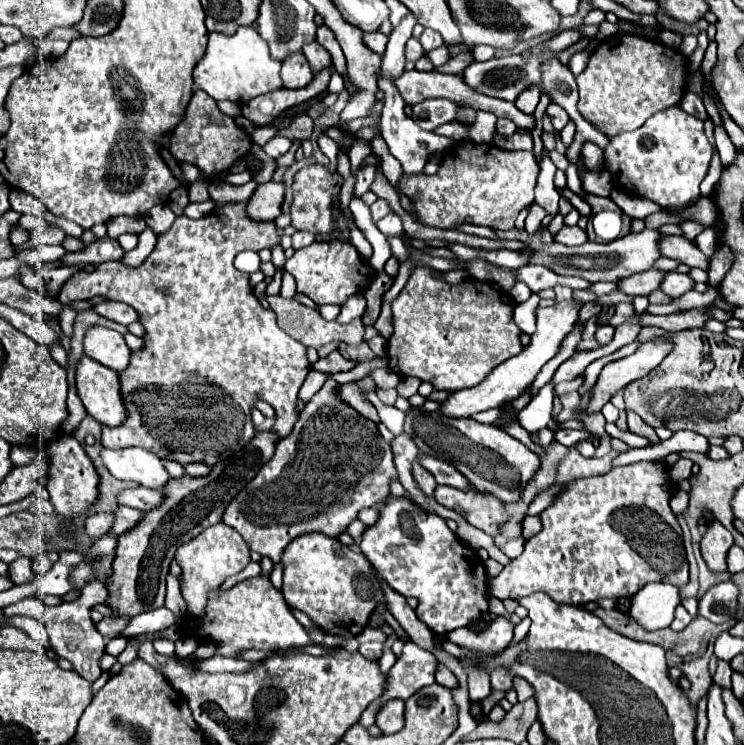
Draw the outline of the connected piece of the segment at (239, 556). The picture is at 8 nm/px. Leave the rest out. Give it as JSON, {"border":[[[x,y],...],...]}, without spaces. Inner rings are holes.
{"border":[[[219,522],[203,530],[197,538],[193,538],[193,542],[181,546],[175,554],[175,562],[181,566],[179,586],[181,586],[181,596],[187,602],[187,618],[197,620],[205,612],[209,592],[217,590],[225,578],[239,574],[251,562],[251,550],[245,538],[235,528]]]}

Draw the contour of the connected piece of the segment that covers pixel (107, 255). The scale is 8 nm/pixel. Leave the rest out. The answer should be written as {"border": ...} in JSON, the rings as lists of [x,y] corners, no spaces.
{"border":[[[109,236],[99,238],[91,244],[87,244],[83,250],[79,252],[67,252],[61,258],[63,266],[75,266],[75,264],[103,264],[109,260],[121,260],[125,256],[125,250],[121,248],[121,244]]]}

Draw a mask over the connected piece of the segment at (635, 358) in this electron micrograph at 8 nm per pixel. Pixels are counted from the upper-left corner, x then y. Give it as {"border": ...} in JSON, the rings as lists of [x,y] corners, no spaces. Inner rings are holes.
{"border":[[[649,340],[639,346],[639,350],[627,358],[609,362],[601,374],[597,384],[591,390],[587,414],[597,414],[601,408],[629,382],[647,376],[653,368],[657,368],[663,358],[669,354],[671,344],[667,340]]]}

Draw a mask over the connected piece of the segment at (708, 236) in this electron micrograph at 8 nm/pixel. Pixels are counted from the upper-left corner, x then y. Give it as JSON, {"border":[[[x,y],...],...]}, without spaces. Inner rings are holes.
{"border":[[[707,227],[697,238],[697,246],[699,246],[699,250],[701,252],[705,252],[705,256],[713,256],[713,252],[715,252],[715,231],[712,227]]]}

